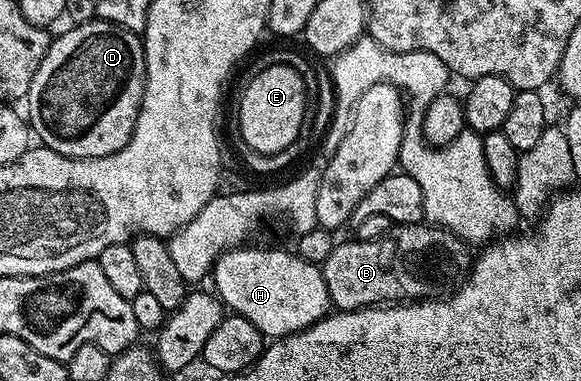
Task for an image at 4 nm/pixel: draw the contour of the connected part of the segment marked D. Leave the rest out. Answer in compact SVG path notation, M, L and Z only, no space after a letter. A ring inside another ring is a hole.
M82 22L73 25L71 28L73 30L68 30L65 34L60 35L57 33L53 37L42 64L38 64L38 72L34 72L34 80L30 84L26 95L26 103L28 102L26 118L30 123L31 133L35 137L37 134L40 137L37 139L43 145L50 147L50 149L62 156L70 156L71 158L101 158L102 156L110 156L128 143L140 115L140 105L144 99L144 44L141 35L128 30L125 26L115 26L113 22Z

